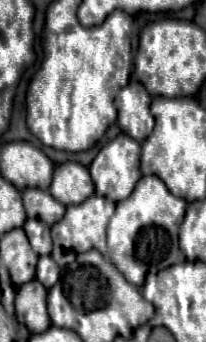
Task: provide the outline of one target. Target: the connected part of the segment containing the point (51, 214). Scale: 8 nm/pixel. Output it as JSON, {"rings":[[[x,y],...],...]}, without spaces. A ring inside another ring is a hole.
{"rings":[[[26,188],[22,201],[27,218],[42,220],[46,224],[56,224],[62,220],[66,206],[50,196],[50,192],[40,188]]]}

